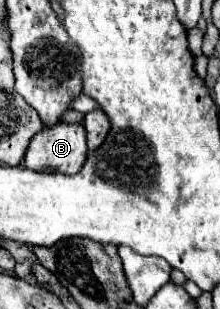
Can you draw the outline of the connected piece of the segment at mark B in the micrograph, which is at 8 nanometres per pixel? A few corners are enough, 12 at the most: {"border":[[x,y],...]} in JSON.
{"border":[[82,124],[40,130],[24,154],[30,170],[76,174],[86,160]]}

